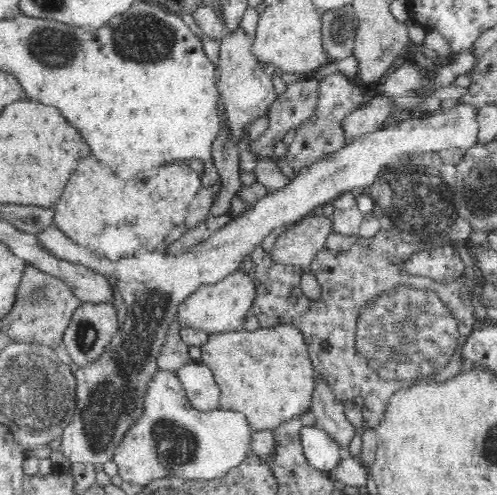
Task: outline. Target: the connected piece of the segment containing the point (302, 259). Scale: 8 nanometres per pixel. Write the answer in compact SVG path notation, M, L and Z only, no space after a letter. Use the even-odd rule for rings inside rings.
M313 213L287 226L277 238L271 250L276 263L309 266L318 250L327 242L333 228L332 217Z

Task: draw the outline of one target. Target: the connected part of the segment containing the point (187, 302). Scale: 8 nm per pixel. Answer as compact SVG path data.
M236 269L212 284L201 284L180 303L177 316L181 324L201 328L207 333L224 333L243 329L246 315L252 311L254 304L258 302L257 286L252 277L252 273L248 274Z

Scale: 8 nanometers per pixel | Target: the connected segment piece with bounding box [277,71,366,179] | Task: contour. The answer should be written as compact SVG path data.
M340 71L328 74L319 83L318 99L320 104L317 106L316 114L295 130L295 136L288 146L288 152L283 159L277 161L280 171L291 179L298 177L304 168L312 167L314 163L318 163L331 153L344 148L344 145L348 143L343 127L344 119L352 111L359 111L366 102L366 92L354 85L354 81Z

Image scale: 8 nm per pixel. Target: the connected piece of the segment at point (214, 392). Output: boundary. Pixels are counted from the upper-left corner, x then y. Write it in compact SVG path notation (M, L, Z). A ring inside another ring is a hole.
M190 359L176 372L190 405L198 412L212 412L219 407L220 390L210 368Z

